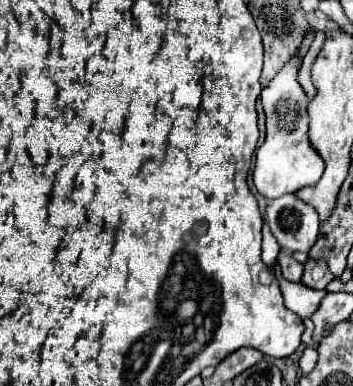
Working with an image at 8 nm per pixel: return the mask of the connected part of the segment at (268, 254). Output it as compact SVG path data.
M264 222L264 226L262 226L262 236L264 236L264 242L262 242L262 260L264 260L264 264L274 266L276 256L280 252L280 246L278 246L276 238L272 236L272 232L270 232L268 222Z

